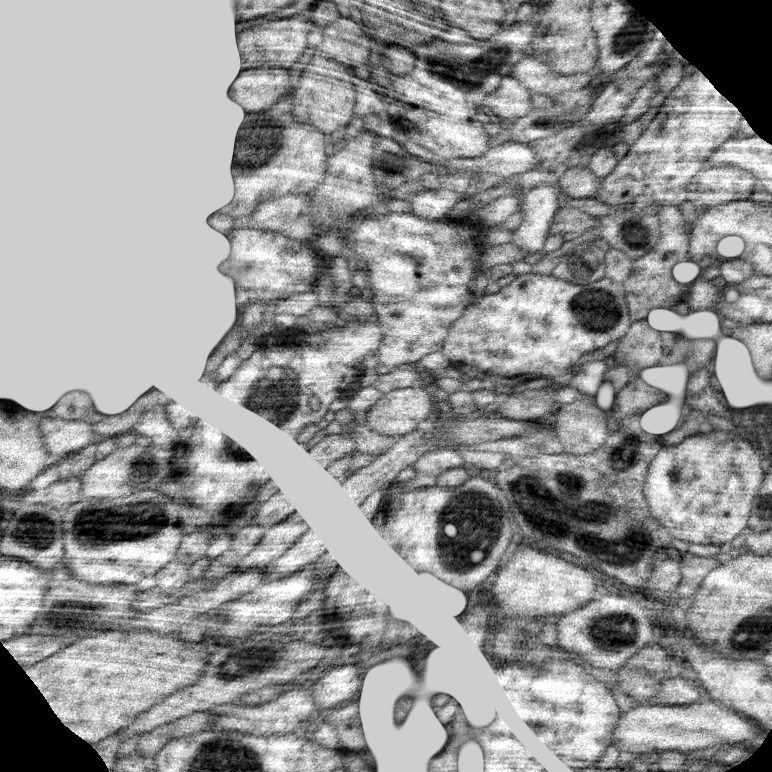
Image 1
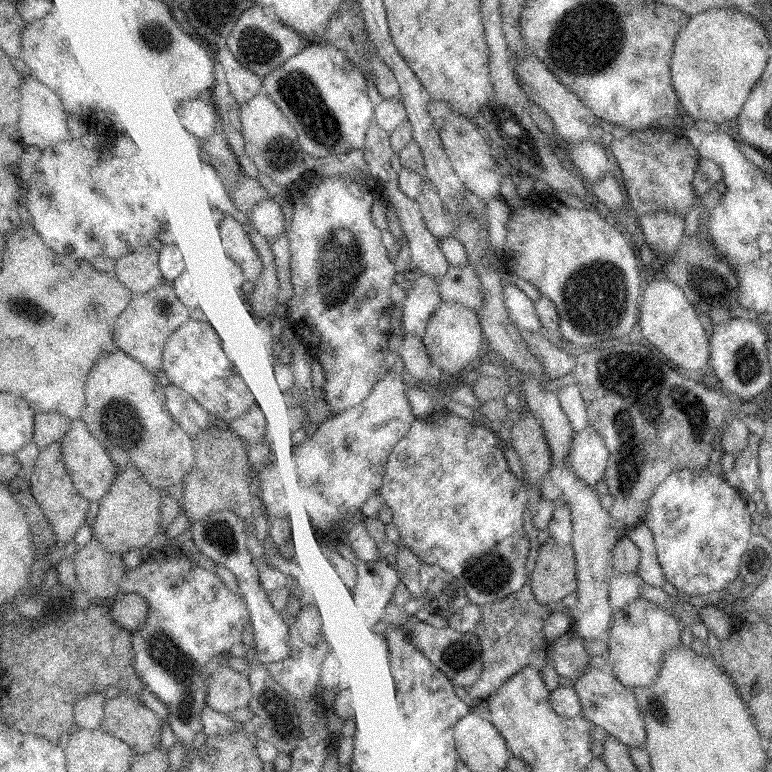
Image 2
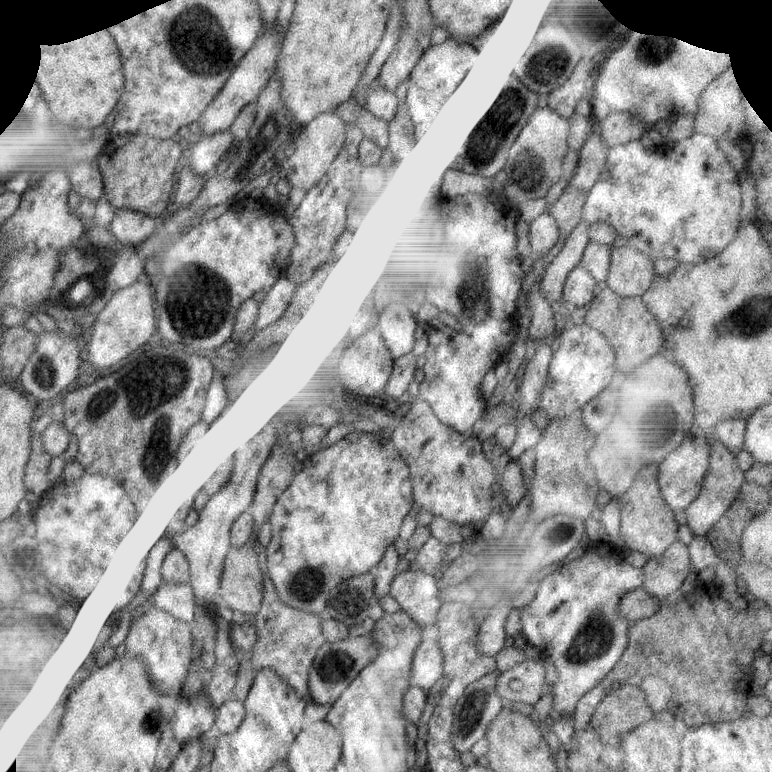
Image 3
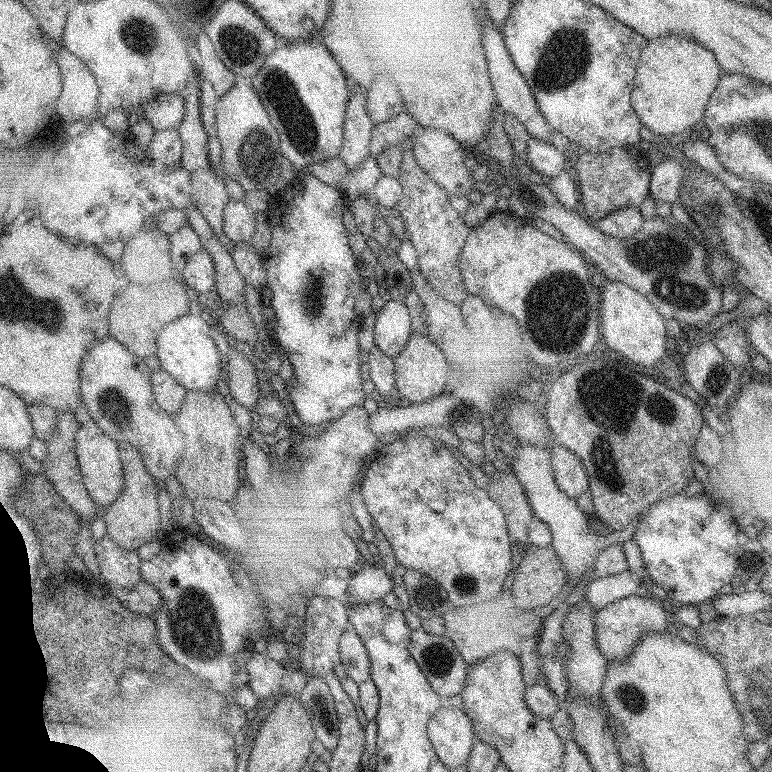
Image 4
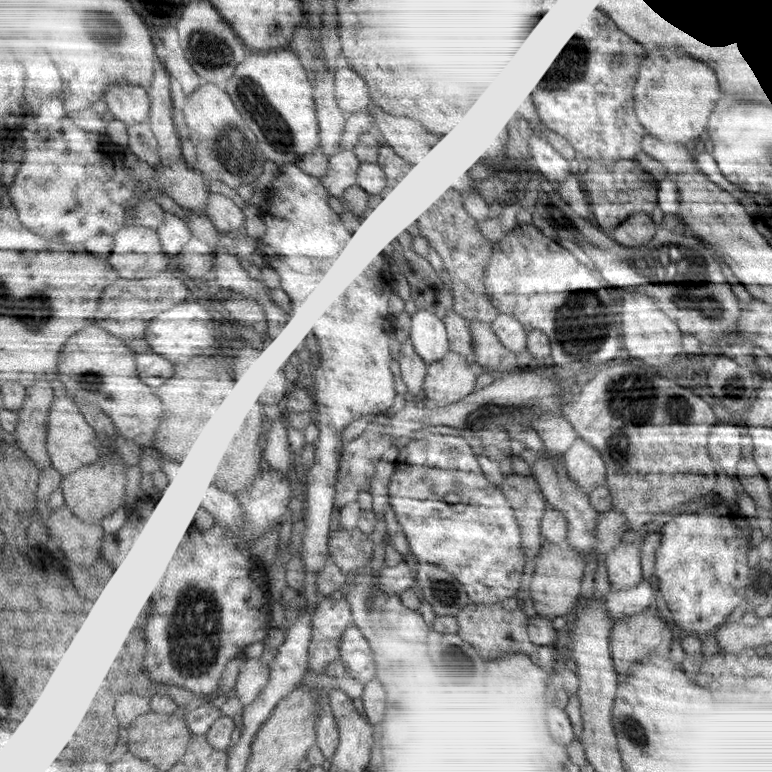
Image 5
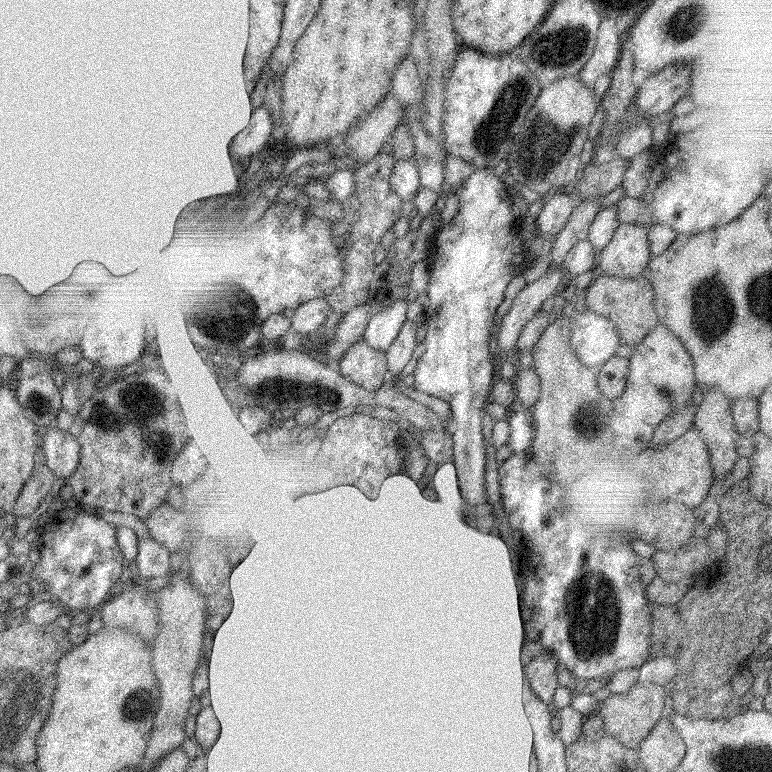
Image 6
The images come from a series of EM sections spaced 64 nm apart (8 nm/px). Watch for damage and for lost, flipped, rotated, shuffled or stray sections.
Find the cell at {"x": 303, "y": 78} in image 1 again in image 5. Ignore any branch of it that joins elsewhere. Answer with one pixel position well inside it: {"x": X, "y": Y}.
{"x": 97, "y": 489}

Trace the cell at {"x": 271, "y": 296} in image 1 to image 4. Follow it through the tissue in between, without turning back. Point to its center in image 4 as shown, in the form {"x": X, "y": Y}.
{"x": 184, "y": 351}

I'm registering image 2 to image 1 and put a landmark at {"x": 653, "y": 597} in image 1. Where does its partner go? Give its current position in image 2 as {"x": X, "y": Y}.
{"x": 744, "y": 413}

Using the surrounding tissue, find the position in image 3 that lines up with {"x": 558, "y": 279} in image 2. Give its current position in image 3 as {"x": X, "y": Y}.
{"x": 233, "y": 283}

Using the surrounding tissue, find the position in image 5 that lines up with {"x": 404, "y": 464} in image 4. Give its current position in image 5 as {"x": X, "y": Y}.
{"x": 426, "y": 461}

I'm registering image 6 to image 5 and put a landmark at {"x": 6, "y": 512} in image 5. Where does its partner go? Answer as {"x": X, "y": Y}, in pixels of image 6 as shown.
{"x": 747, "y": 541}

